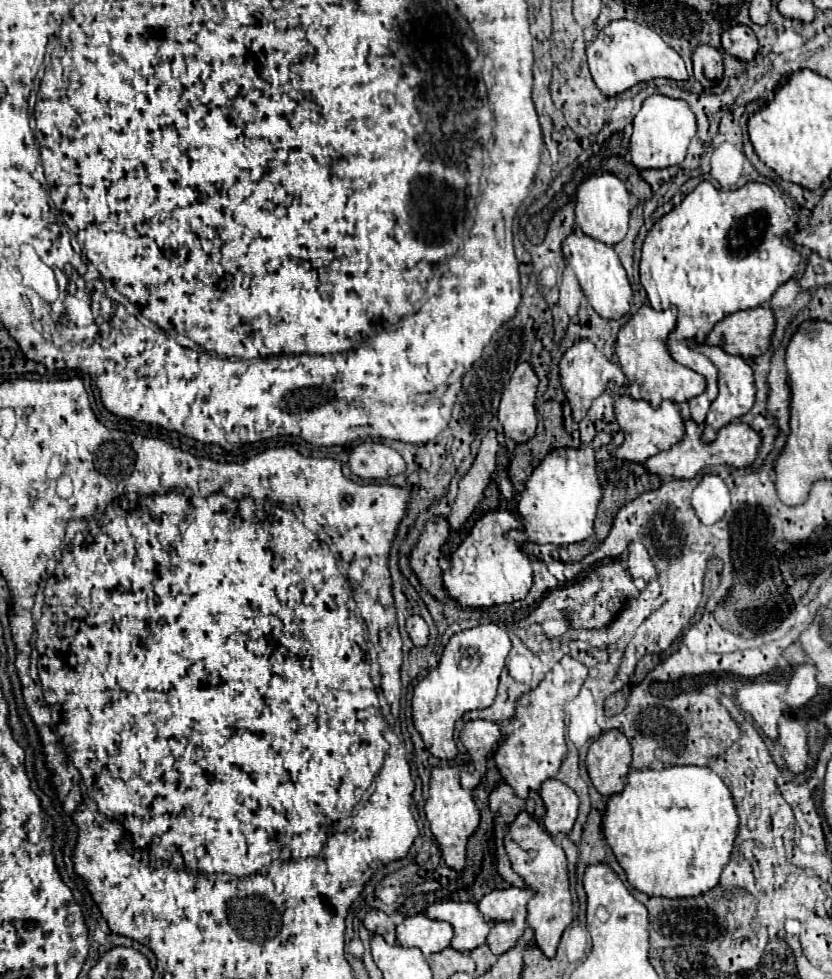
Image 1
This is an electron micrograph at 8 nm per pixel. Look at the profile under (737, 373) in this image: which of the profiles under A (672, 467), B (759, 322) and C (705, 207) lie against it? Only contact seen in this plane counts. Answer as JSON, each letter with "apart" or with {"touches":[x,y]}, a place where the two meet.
{"A":{"touches":[728,424]},"B":{"touches":[726,350]},"C":{"touches":[718,380]}}

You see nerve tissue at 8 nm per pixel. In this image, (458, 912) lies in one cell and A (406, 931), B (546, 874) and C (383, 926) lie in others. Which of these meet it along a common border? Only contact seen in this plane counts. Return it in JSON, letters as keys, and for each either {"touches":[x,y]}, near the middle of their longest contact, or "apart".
{"A":{"touches":[445,922]},"B":"apart","C":"apart"}

